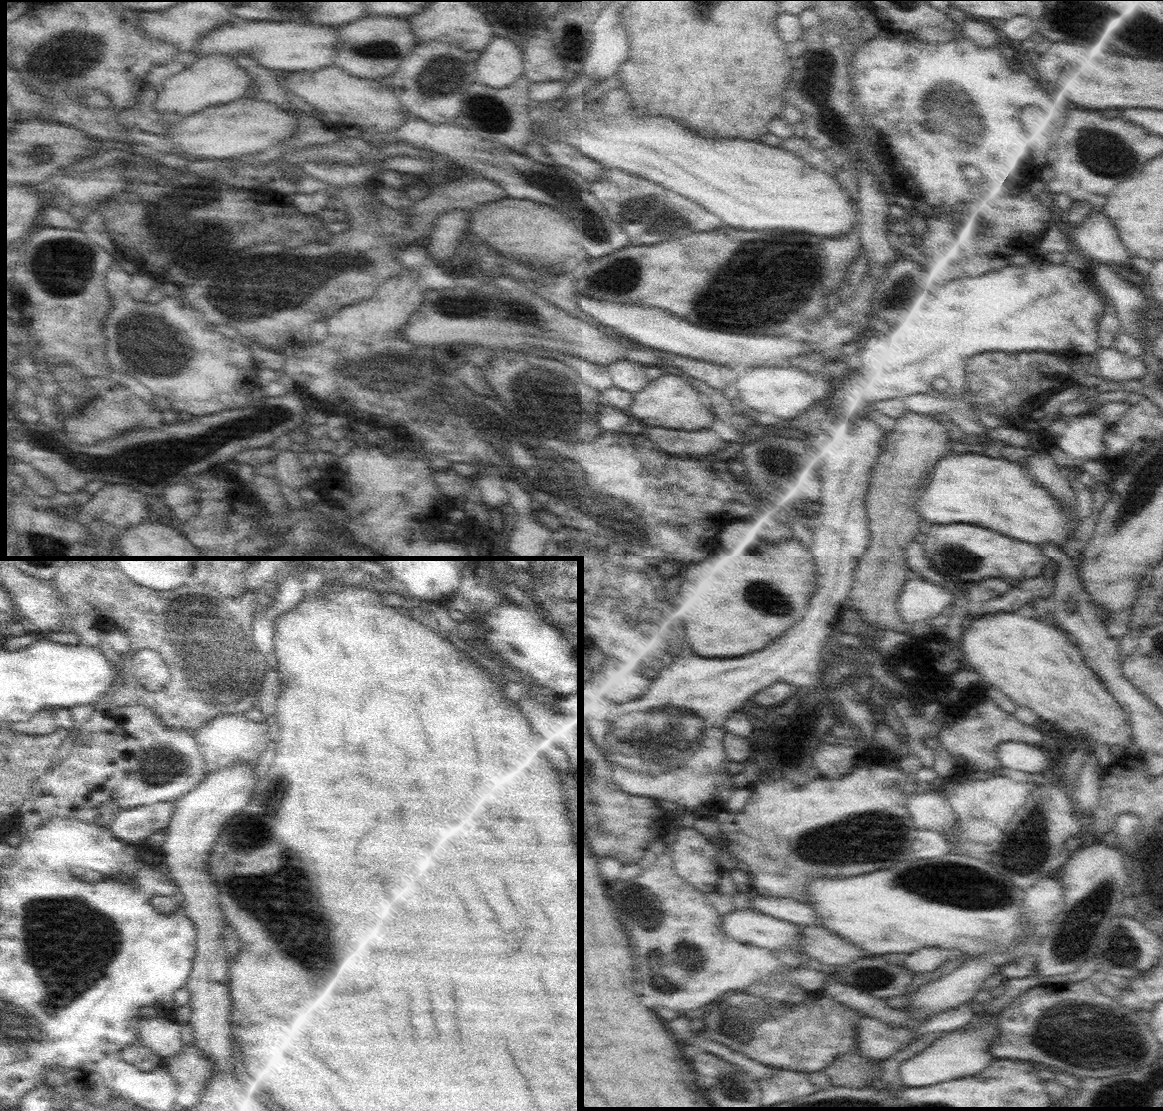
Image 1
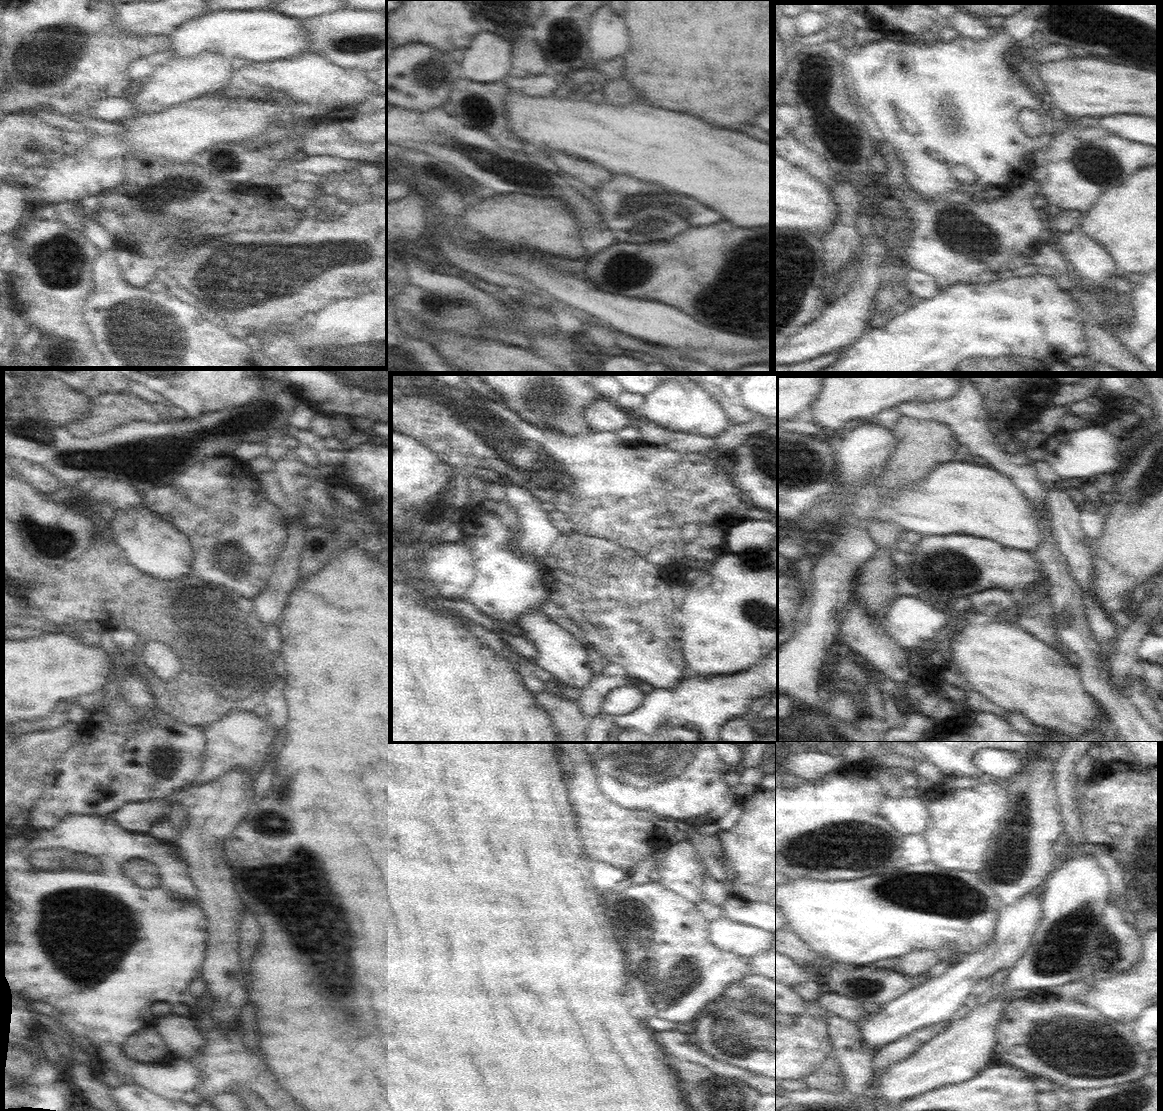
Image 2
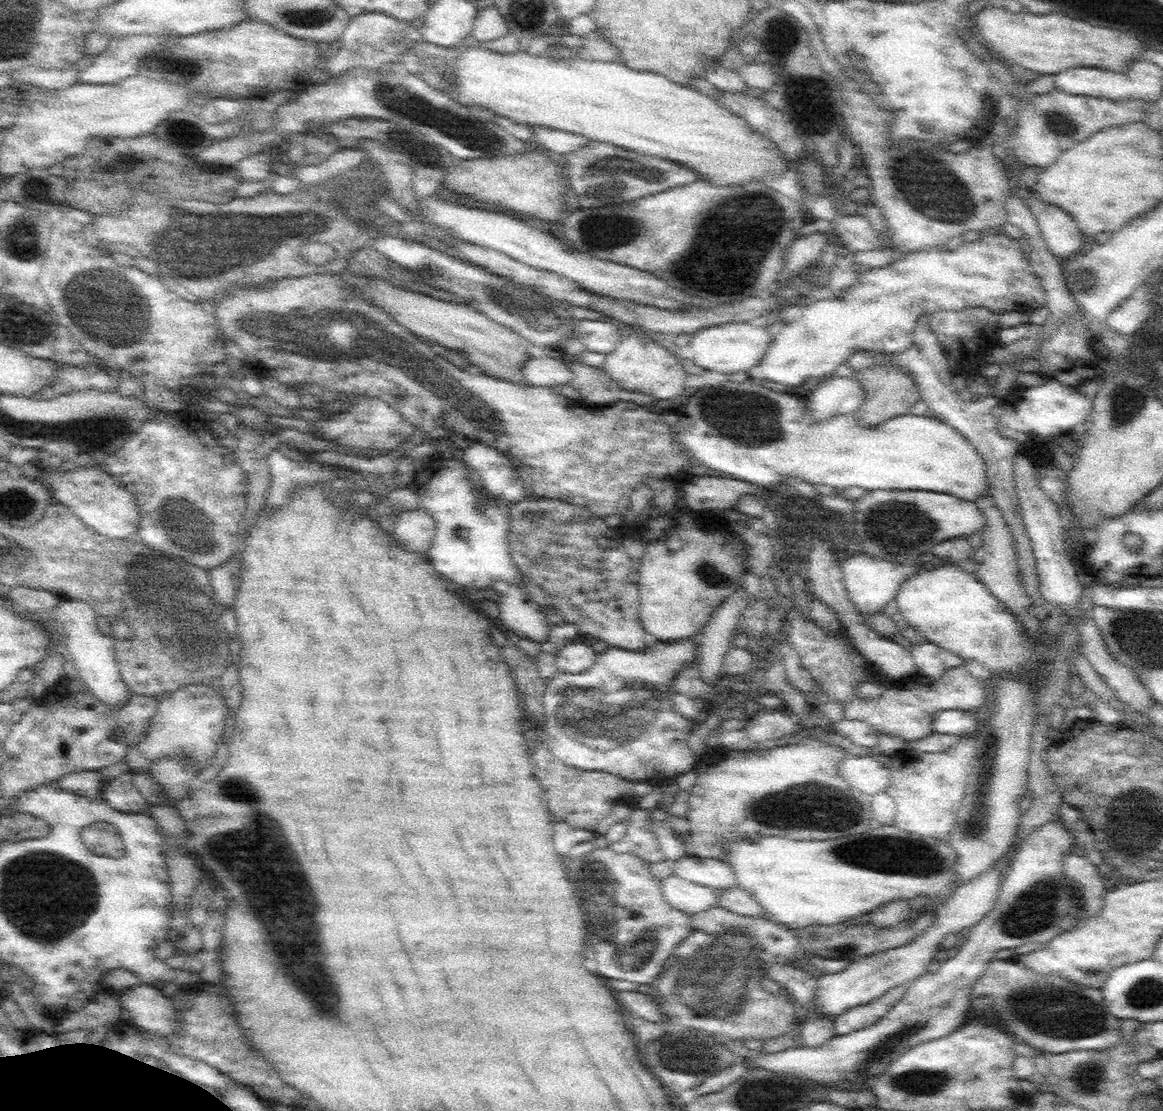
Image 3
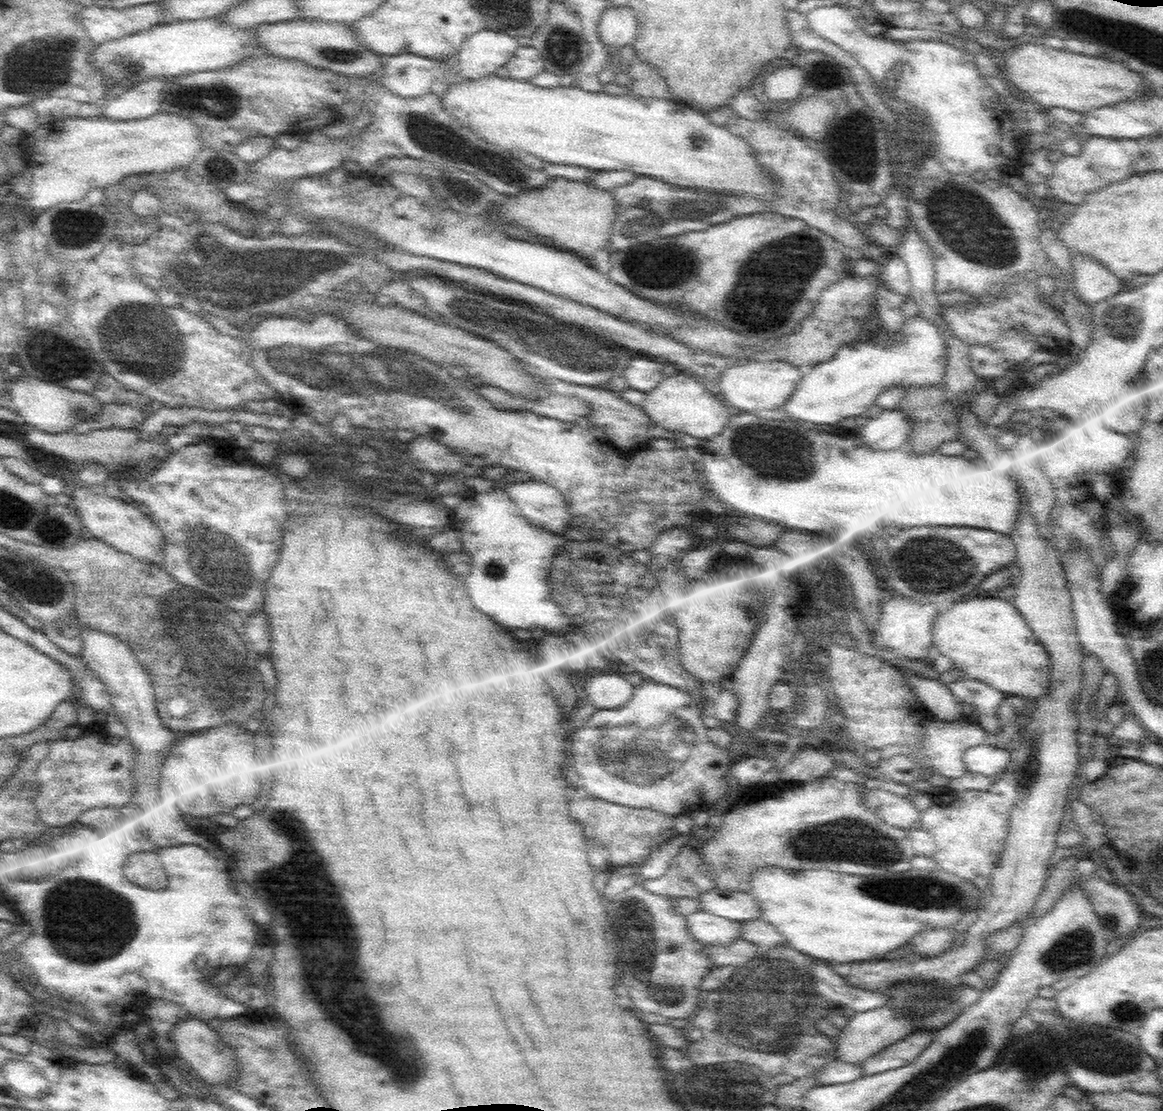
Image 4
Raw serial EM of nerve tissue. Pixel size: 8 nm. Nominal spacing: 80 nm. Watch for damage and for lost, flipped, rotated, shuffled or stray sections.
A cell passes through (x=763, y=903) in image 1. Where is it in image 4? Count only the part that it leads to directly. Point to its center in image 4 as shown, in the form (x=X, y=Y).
(x=741, y=907)

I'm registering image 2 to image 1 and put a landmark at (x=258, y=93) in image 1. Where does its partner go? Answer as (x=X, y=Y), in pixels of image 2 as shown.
(x=251, y=84)

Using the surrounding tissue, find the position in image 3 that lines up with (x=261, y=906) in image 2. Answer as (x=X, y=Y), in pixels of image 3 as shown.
(x=220, y=872)

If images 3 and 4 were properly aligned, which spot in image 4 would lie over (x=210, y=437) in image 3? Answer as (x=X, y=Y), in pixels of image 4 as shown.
(x=246, y=472)

